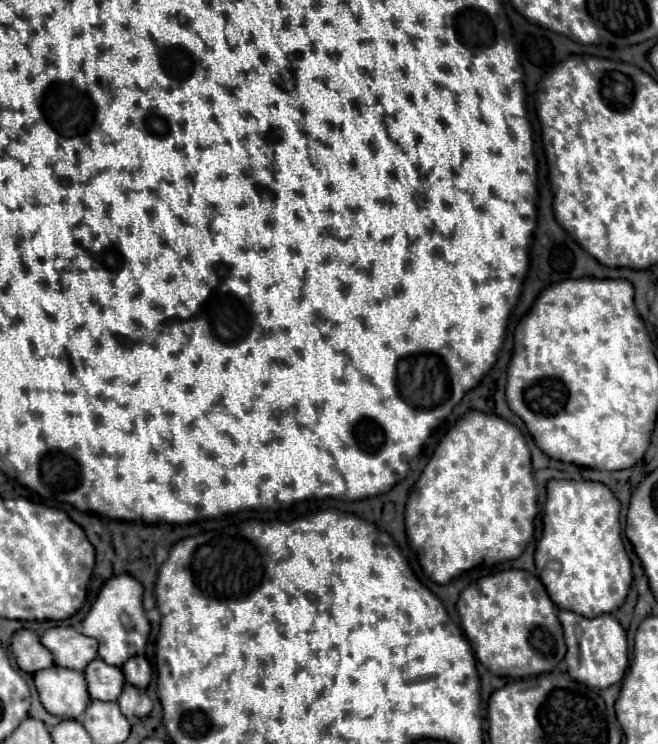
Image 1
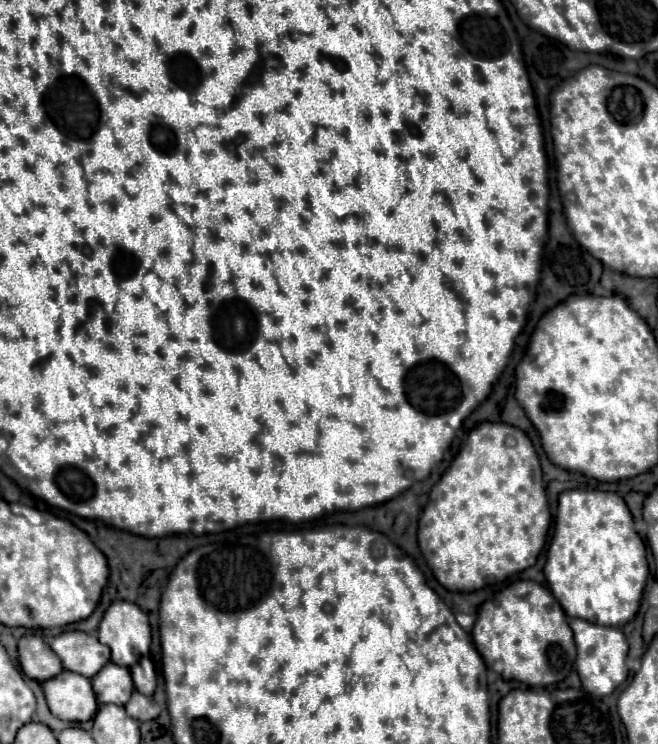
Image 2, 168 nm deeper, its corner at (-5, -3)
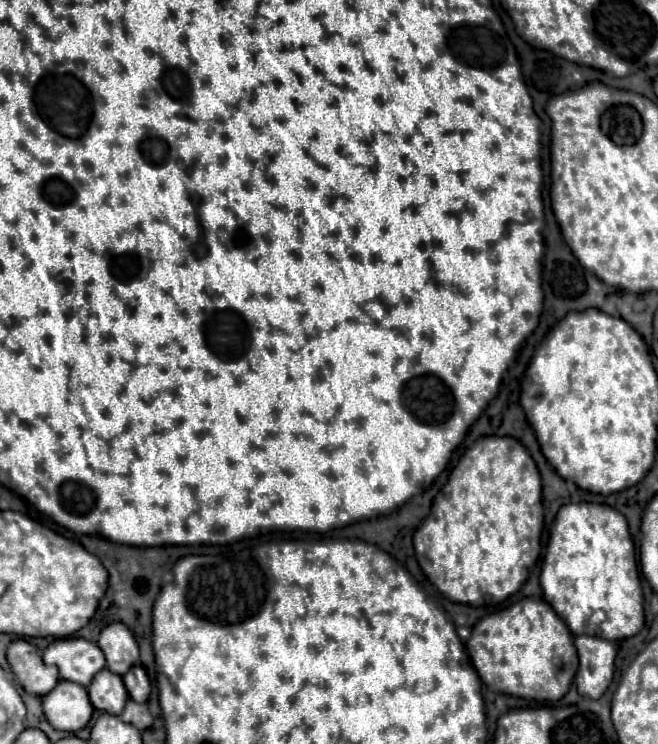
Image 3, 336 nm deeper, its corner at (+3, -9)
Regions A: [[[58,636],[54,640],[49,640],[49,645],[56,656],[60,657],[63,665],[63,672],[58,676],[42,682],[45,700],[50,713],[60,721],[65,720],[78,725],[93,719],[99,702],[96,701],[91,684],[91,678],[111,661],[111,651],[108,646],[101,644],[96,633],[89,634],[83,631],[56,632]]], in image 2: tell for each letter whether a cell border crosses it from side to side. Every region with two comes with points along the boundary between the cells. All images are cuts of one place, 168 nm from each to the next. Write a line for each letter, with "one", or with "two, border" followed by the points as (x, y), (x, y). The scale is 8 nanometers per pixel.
A: two, border (63, 669), (75, 671), (90, 679)

